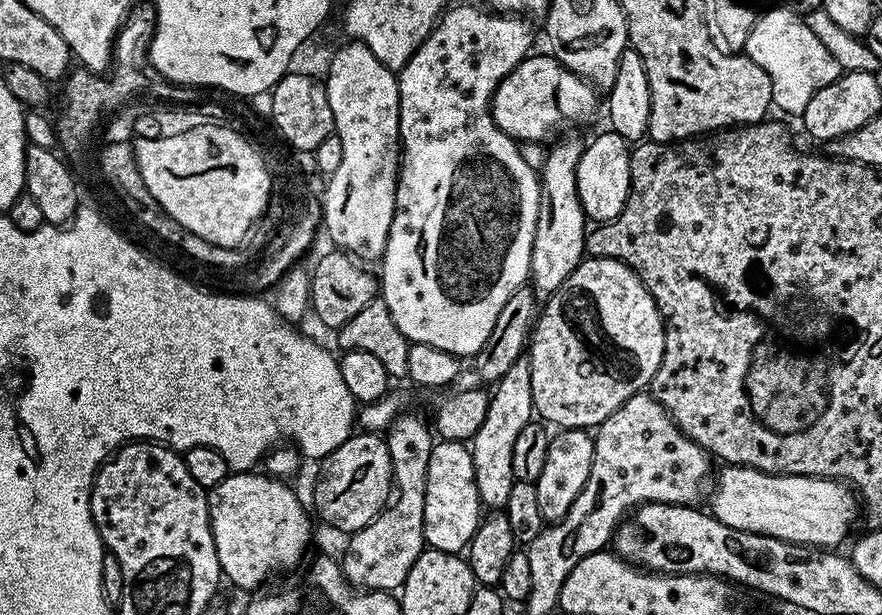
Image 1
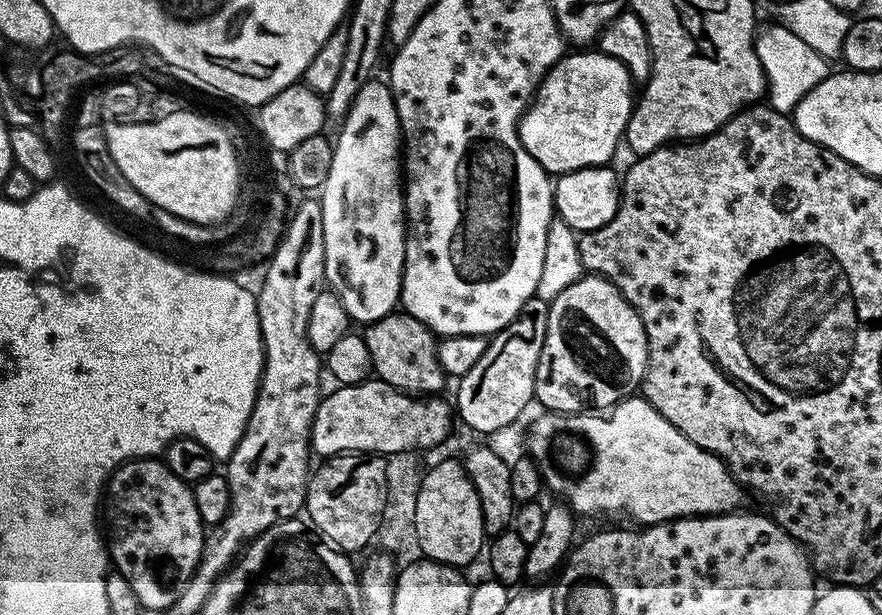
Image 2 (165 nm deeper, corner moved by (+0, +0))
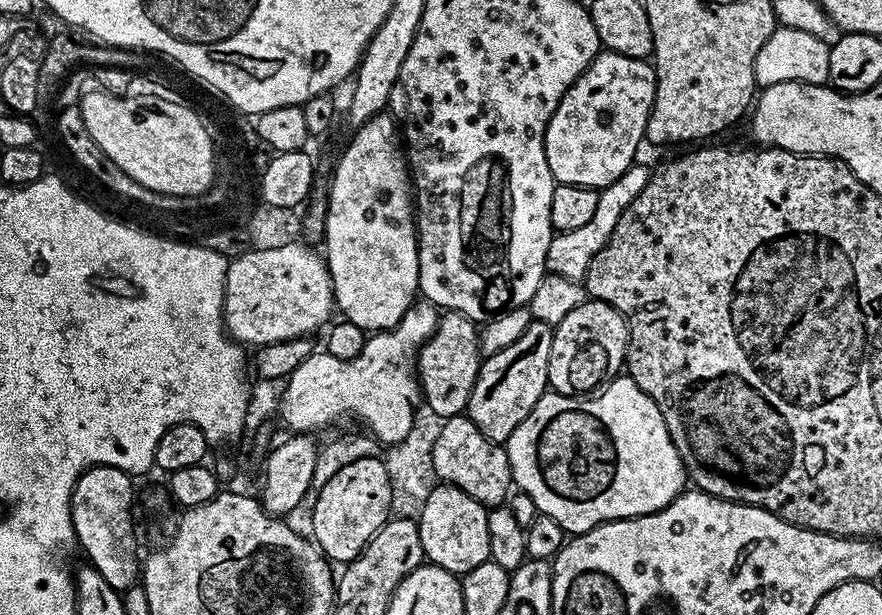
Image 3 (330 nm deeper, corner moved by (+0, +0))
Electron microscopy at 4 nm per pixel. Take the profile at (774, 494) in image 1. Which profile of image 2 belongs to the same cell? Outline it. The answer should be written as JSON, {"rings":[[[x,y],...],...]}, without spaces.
{"rings":[[[633,394],[626,400],[619,400],[617,404],[607,409],[606,414],[569,414],[545,411],[540,415],[544,416],[538,417],[528,432],[527,455],[531,456],[532,461],[536,463],[543,487],[547,491],[549,488],[556,495],[553,497],[563,498],[573,513],[579,514],[581,517],[583,517],[582,515],[600,516],[603,512],[625,512],[626,515],[641,520],[639,522],[641,525],[651,526],[662,524],[665,520],[679,520],[682,516],[718,516],[739,509],[743,505],[740,503],[743,502],[745,493],[742,491],[741,485],[737,484],[736,479],[730,475],[727,466],[720,461],[720,457],[694,446],[694,442],[690,442],[690,438],[686,438],[686,434],[682,434],[677,428],[670,426],[670,422],[666,422],[666,418],[662,418],[662,414],[658,414],[658,410],[654,410],[654,406],[650,406],[650,402],[644,399],[643,395]]]}

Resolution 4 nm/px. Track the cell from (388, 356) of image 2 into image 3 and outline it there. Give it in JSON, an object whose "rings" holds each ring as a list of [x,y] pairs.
{"rings":[[[444,312],[436,321],[436,329],[416,357],[416,374],[423,403],[434,414],[447,418],[461,415],[468,407],[474,382],[480,373],[482,357],[477,325],[460,312]]]}

